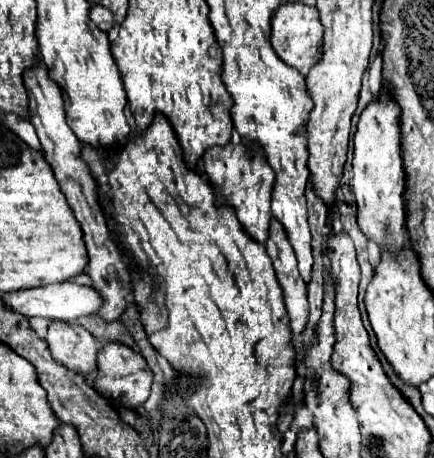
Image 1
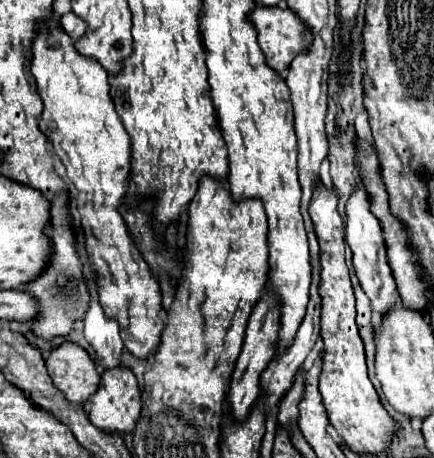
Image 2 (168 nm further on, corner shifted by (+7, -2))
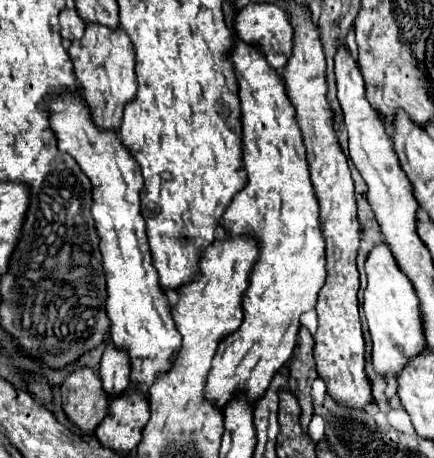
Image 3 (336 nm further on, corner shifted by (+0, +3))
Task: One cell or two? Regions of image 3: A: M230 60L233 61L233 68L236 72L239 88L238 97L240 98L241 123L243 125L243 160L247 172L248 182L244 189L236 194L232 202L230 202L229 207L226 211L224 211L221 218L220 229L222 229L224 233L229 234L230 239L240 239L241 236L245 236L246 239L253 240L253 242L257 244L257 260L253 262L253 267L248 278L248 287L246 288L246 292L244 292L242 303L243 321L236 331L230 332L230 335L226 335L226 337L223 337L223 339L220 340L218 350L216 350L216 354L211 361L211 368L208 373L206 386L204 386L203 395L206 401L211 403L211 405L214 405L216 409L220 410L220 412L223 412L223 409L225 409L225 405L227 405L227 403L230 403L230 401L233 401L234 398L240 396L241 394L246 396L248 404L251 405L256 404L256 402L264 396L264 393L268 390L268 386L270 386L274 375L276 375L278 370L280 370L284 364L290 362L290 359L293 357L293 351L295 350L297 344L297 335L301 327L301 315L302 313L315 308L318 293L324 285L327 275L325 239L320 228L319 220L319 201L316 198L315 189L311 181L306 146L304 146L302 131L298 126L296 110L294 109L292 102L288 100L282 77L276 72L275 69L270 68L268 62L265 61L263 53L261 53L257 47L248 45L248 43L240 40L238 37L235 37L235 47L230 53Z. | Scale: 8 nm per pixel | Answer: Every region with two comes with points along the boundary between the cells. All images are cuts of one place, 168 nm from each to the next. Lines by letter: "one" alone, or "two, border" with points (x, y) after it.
A: one

